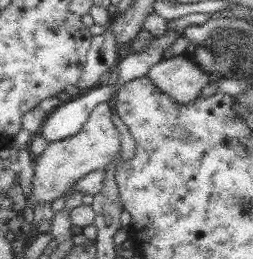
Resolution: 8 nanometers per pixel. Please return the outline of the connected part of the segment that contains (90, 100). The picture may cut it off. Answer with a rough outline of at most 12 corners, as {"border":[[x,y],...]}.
{"border":[[119,84],[92,86],[46,114],[48,143],[77,134],[93,108]]}

